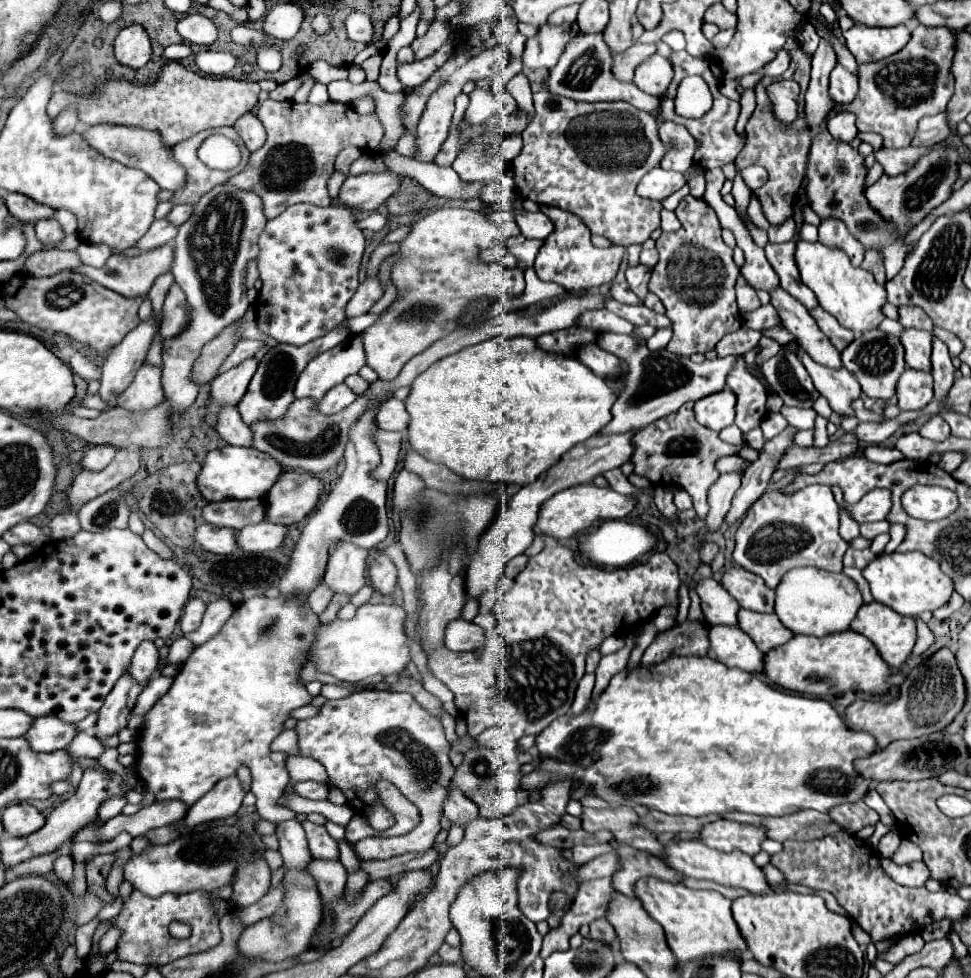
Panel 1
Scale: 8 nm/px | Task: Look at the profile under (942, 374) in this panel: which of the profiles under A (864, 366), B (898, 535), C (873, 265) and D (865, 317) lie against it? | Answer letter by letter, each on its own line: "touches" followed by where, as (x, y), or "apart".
A: apart
B: apart
C: apart
D: apart

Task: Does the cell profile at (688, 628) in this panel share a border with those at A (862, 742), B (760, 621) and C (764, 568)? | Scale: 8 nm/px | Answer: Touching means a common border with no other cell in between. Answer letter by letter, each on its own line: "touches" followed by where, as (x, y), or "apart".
A: touches (672, 657)
B: apart
C: apart

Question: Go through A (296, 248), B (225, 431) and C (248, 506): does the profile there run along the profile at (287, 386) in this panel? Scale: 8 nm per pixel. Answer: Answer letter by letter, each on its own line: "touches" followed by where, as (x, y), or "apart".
A: touches (312, 339)
B: touches (241, 418)
C: apart

